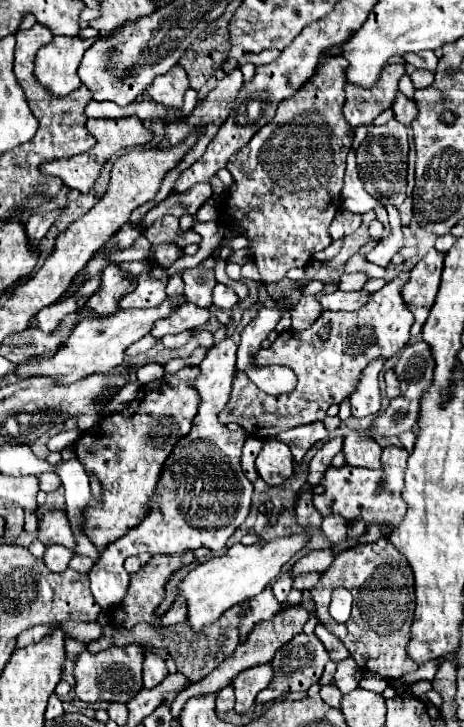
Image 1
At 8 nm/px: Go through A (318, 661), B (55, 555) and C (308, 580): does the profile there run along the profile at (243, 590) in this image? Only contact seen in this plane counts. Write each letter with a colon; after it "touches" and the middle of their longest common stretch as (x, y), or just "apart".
A: apart
B: apart
C: apart

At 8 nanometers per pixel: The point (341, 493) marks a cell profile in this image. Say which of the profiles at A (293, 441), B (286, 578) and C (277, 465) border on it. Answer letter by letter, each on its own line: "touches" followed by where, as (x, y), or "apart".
A: apart
B: apart
C: apart

